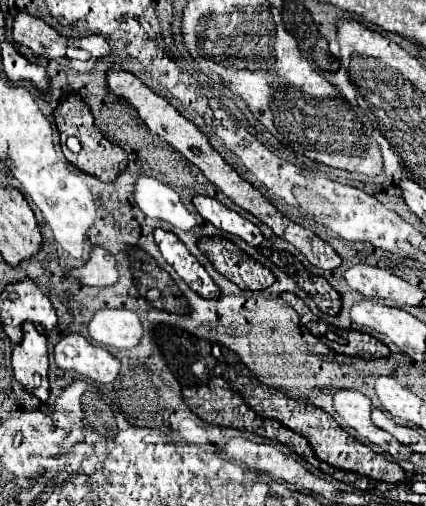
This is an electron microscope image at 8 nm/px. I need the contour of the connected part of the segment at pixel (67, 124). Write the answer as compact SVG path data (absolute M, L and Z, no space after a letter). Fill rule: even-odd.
M70 94L70 96L58 106L58 110L56 110L56 126L58 126L58 130L60 130L60 144L62 144L64 156L66 156L66 160L72 162L78 170L82 170L82 172L86 172L86 174L90 174L90 176L96 176L96 178L102 180L102 182L114 182L116 176L122 174L122 170L126 170L126 152L124 152L120 146L108 142L108 140L104 138L104 134L96 128L94 116L92 116L90 108L84 104L84 100L80 98L80 94ZM70 136L76 136L76 138L80 140L80 144L82 144L82 150L80 150L78 154L72 154L72 152L68 150L68 146L66 146L66 140L68 140Z

